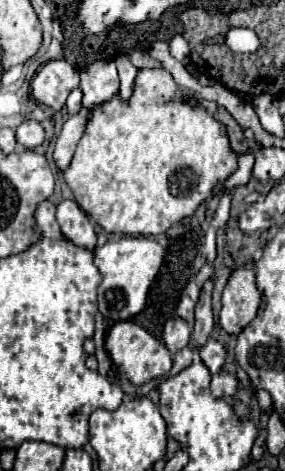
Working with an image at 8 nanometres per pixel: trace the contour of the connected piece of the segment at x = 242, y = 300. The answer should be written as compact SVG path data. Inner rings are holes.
M249 264L237 268L225 290L223 290L223 308L219 314L219 324L227 334L237 336L257 314L261 294L255 286L255 272Z

